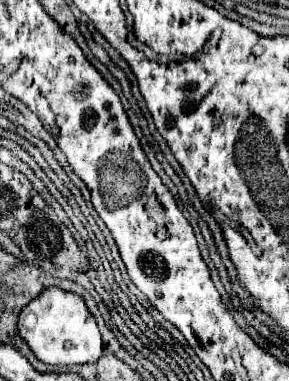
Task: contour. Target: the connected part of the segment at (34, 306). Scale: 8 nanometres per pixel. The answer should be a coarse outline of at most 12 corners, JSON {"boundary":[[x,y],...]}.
{"boundary":[[46,288],[18,318],[44,364],[104,354],[86,302]]}

